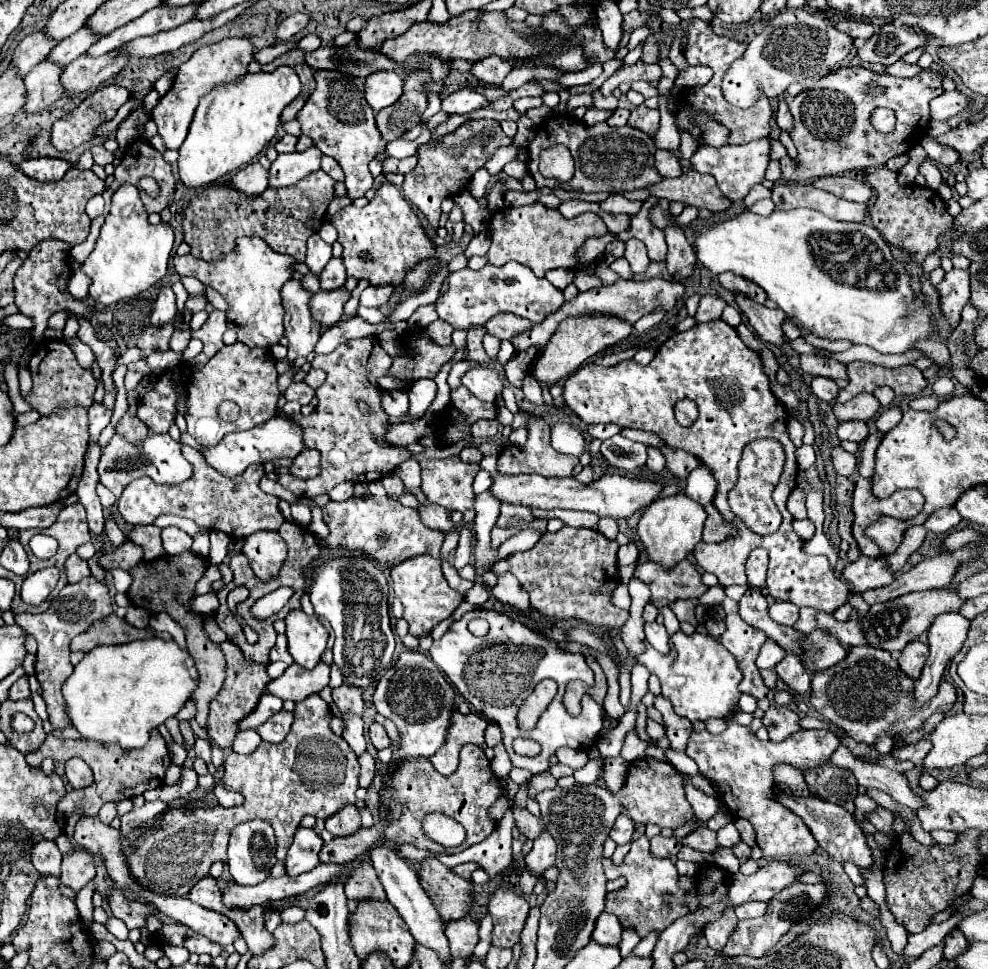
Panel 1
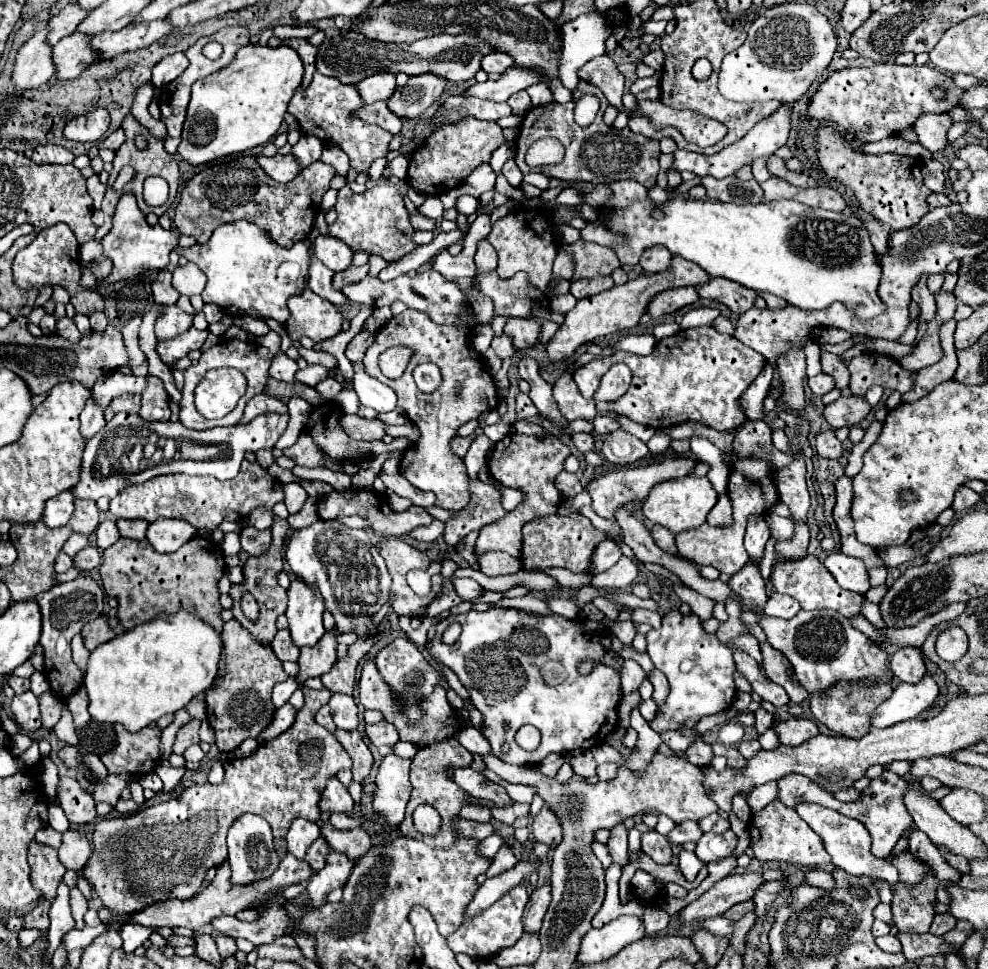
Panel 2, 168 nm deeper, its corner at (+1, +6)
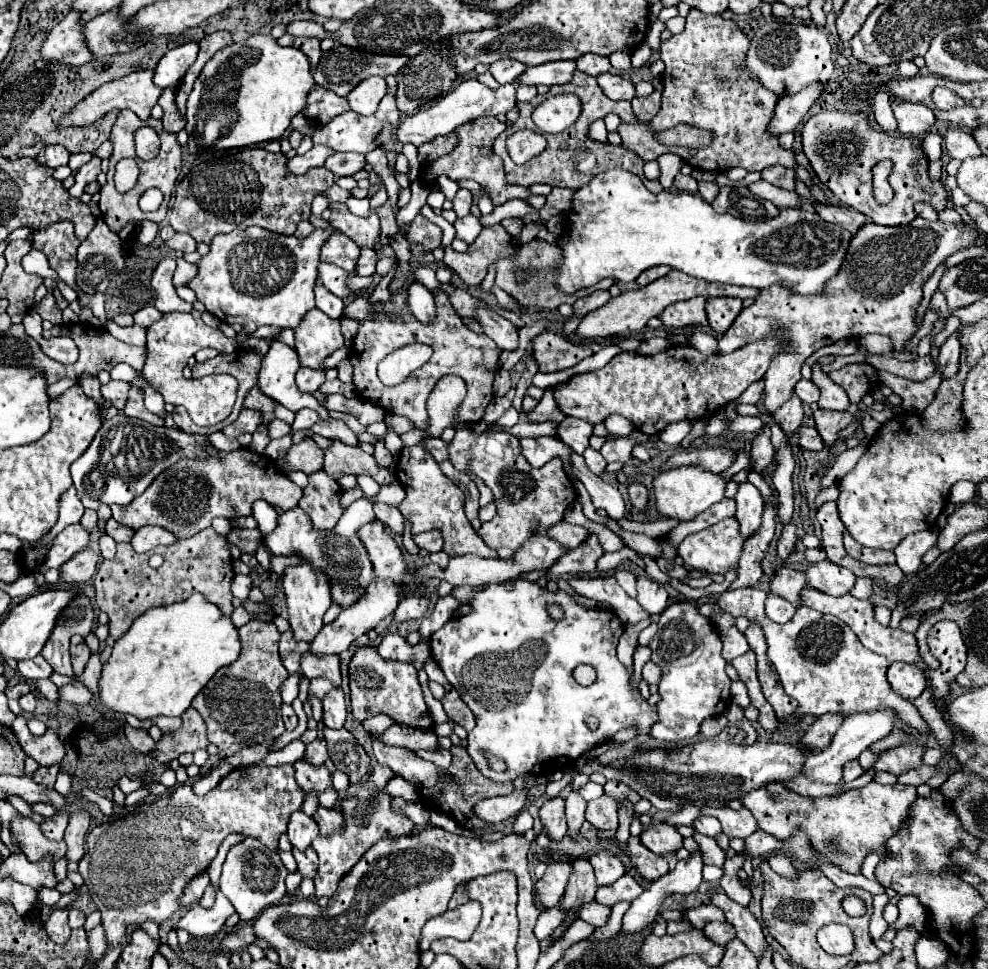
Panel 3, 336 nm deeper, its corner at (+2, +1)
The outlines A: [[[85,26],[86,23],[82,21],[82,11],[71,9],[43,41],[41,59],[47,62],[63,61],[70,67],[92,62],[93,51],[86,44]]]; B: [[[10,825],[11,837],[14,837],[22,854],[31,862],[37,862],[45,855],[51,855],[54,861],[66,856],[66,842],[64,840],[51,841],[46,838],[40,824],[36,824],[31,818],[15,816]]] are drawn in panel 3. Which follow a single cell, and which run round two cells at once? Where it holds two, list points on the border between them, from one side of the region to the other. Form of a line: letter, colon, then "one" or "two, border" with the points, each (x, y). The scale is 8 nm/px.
A: one
B: one

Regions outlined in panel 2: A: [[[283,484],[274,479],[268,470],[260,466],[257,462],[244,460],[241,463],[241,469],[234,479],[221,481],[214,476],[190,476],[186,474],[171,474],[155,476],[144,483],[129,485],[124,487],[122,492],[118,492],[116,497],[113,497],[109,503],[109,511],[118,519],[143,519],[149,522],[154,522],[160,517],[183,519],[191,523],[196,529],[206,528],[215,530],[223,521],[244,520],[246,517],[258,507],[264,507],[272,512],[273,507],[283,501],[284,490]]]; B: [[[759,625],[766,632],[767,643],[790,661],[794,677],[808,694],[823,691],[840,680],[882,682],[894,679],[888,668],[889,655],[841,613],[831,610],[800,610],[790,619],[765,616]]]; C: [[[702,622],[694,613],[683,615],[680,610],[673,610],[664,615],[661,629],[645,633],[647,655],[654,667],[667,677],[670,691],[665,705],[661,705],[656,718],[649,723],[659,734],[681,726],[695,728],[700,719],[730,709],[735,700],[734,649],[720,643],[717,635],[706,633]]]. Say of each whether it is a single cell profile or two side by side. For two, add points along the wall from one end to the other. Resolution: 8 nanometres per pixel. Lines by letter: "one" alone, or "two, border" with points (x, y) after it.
A: one
B: one
C: one

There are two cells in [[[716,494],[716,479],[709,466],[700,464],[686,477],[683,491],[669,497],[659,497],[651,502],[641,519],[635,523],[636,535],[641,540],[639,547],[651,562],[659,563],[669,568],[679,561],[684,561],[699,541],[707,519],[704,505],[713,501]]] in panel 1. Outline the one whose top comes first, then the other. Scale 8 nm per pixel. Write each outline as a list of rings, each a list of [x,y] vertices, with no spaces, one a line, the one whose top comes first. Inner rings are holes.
[[[700,464],[686,477],[683,491],[685,495],[694,499],[701,505],[713,501],[716,494],[716,479],[709,466]]]
[[[684,491],[669,497],[659,497],[651,502],[645,513],[639,515],[641,519],[635,523],[636,535],[641,540],[639,547],[651,562],[659,563],[669,568],[679,561],[684,561],[699,541],[702,540],[701,532],[707,519],[705,507],[694,499],[685,495]]]

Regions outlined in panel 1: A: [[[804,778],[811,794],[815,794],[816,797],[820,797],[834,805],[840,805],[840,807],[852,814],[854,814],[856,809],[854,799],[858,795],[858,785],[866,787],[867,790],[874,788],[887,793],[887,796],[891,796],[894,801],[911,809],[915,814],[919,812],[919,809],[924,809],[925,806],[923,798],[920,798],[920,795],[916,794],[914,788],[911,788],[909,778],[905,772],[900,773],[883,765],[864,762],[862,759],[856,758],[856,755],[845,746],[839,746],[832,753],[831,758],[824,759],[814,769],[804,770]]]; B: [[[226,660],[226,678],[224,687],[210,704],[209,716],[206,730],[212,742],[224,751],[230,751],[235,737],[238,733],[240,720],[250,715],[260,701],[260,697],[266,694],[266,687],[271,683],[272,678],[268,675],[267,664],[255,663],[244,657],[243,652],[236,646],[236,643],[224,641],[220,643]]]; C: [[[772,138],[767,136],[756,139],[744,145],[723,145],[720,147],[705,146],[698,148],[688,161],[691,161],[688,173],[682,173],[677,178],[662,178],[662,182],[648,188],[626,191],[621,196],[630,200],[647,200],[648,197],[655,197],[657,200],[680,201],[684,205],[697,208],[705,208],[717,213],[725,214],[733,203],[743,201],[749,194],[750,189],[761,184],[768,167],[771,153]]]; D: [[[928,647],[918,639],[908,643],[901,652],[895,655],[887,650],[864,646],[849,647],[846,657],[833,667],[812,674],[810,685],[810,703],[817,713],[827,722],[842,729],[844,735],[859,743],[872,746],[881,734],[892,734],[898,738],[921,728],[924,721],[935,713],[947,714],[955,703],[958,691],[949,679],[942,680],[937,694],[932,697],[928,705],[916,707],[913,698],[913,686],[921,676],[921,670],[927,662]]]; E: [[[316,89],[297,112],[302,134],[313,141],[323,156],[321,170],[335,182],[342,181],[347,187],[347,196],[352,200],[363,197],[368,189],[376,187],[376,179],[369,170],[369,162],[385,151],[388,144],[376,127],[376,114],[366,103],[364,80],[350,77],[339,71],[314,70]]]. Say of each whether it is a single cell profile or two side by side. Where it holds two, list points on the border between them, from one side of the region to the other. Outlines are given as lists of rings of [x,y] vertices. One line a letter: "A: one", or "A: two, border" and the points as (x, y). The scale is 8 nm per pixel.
A: two, border (829, 760), (847, 769), (858, 784)
B: one
C: two, border (691, 169), (703, 174), (709, 174), (714, 179), (720, 192), (733, 202)
D: two, border (895, 655), (898, 666), (914, 681)
E: two, border (323, 154), (329, 155), (338, 164), (343, 172), (344, 181)

